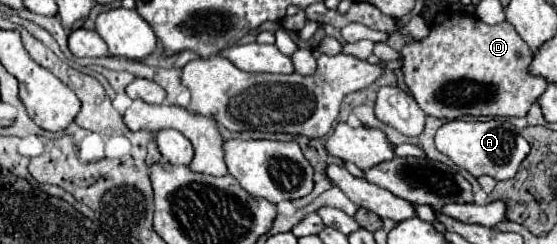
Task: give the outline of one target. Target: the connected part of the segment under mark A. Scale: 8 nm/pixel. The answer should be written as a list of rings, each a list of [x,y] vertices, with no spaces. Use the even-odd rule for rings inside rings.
[[[454,119],[454,121],[448,121],[436,133],[436,149],[440,153],[448,155],[454,161],[454,165],[466,169],[472,177],[490,175],[496,181],[512,179],[516,175],[520,163],[530,153],[528,141],[506,119],[490,119],[490,121]]]

